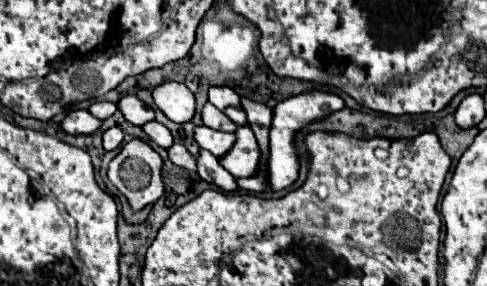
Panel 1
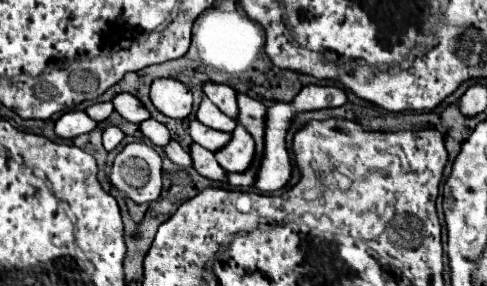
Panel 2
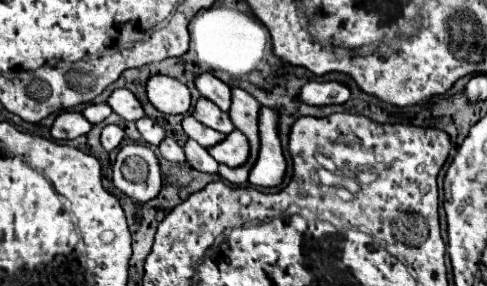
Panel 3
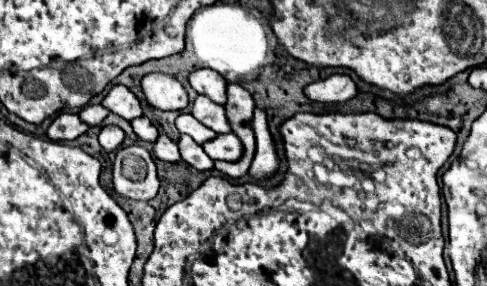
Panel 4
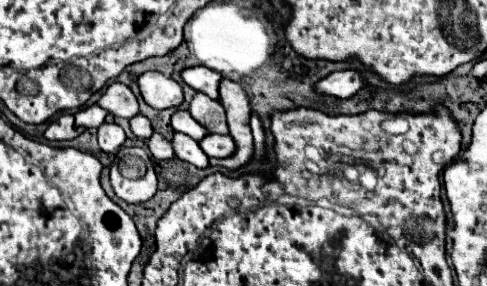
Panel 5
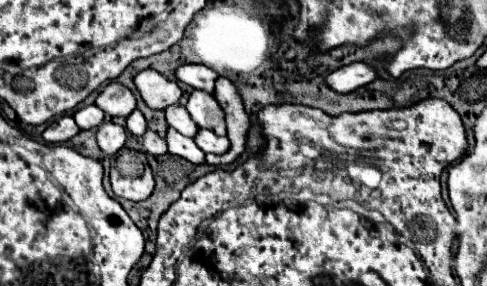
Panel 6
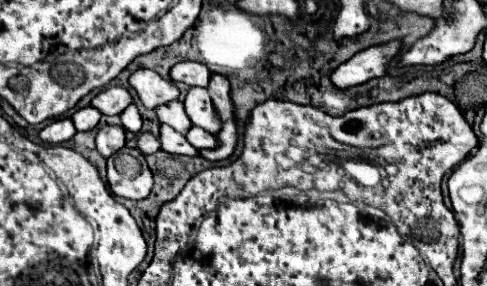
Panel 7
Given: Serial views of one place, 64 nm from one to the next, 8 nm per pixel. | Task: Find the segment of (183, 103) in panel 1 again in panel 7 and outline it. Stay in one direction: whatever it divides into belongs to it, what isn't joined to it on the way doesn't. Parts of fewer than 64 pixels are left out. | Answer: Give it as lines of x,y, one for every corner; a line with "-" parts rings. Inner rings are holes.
136,70
130,76
130,86
136,90
146,108
158,108
180,96
180,90
174,82
164,80
158,72
152,70

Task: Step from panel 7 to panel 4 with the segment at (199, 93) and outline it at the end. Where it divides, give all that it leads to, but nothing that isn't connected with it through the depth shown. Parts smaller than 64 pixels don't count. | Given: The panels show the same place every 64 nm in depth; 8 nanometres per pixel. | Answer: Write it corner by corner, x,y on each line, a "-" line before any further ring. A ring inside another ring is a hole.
198,96
192,104
192,116
202,122
204,126
212,128
218,134
226,134
230,132
230,124
226,120
226,112
222,106
218,106
216,102
208,100
206,96

